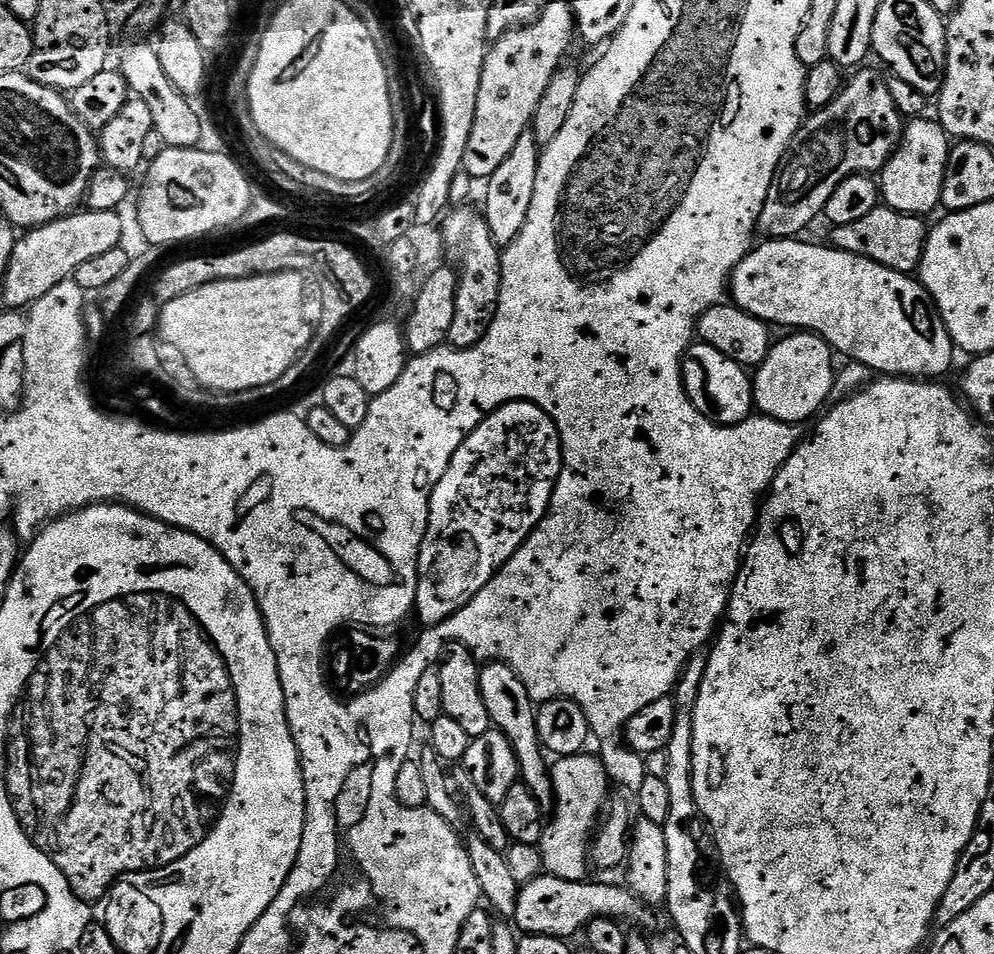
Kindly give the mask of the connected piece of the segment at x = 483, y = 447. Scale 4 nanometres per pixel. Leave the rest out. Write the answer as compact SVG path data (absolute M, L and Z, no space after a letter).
M534 403L504 404L464 440L446 474L432 490L427 530L421 537L414 612L425 627L436 627L464 608L493 579L496 570L516 553L548 511L562 468L563 452L556 423Z

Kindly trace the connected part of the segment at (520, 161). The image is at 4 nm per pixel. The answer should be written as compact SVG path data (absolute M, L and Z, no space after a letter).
M532 134L518 138L514 150L510 150L506 162L494 170L486 181L488 189L484 192L482 211L490 226L490 234L494 242L506 246L522 234L522 226L526 226L526 214L530 214L530 201L534 199L534 182L538 182L538 166L540 165L541 145Z

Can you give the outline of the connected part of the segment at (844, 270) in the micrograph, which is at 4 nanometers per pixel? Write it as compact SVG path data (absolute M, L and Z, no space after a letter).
M789 238L786 240L765 239L757 243L751 252L746 254L746 258L732 271L730 281L730 300L736 307L754 314L754 318L764 321L769 326L784 330L803 330L805 332L815 332L832 348L833 353L840 352L849 361L864 364L872 369L873 373L883 374L888 378L944 378L944 375L952 368L952 352L954 345L952 335L946 330L944 319L940 317L940 312L936 308L936 303L932 301L932 296L925 290L919 279L913 278L906 273L899 273L898 270L888 269L870 258L860 257L858 254L846 253L841 249L824 244L807 244L804 238Z

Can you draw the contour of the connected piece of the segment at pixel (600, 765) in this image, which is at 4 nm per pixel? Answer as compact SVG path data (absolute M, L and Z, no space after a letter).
M588 755L561 756L551 765L556 817L553 820L551 817L550 823L545 827L538 851L541 852L540 860L544 863L543 871L566 882L584 882L589 879L590 845L594 839L594 829L609 803L610 777L604 768L604 760Z

